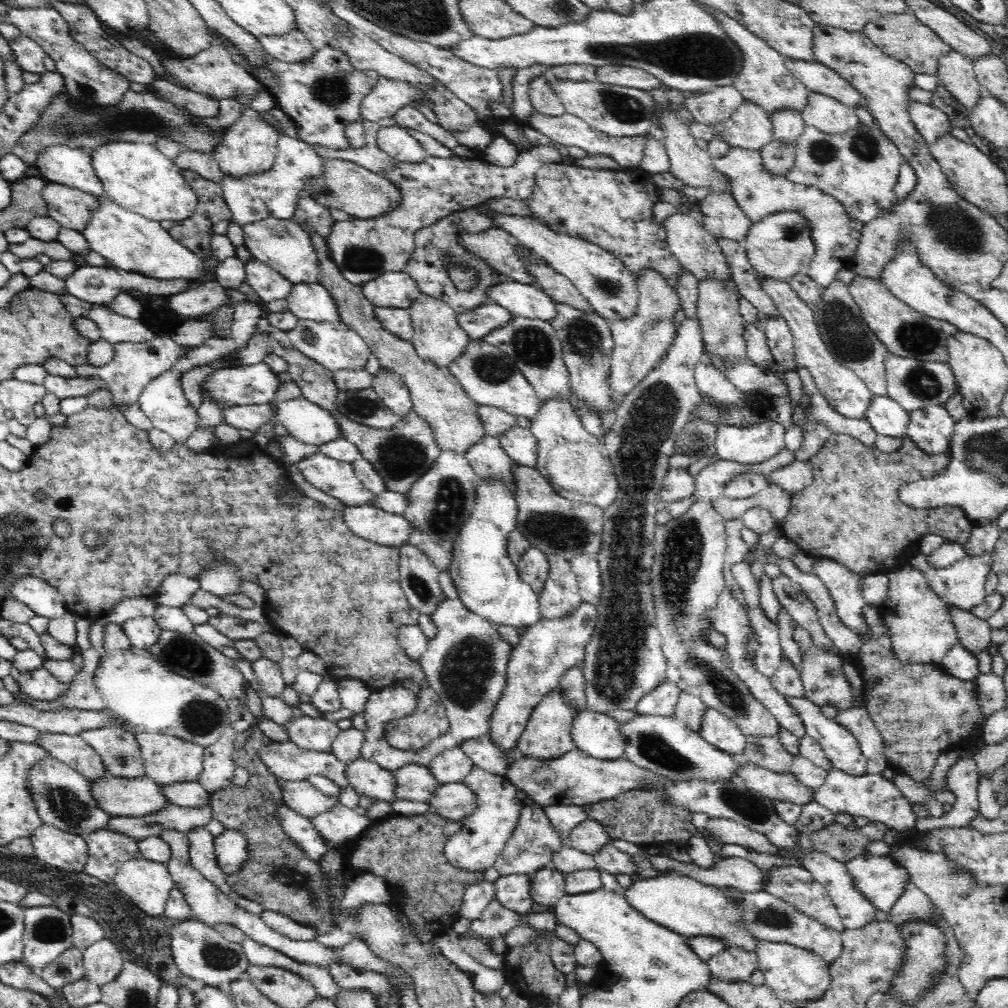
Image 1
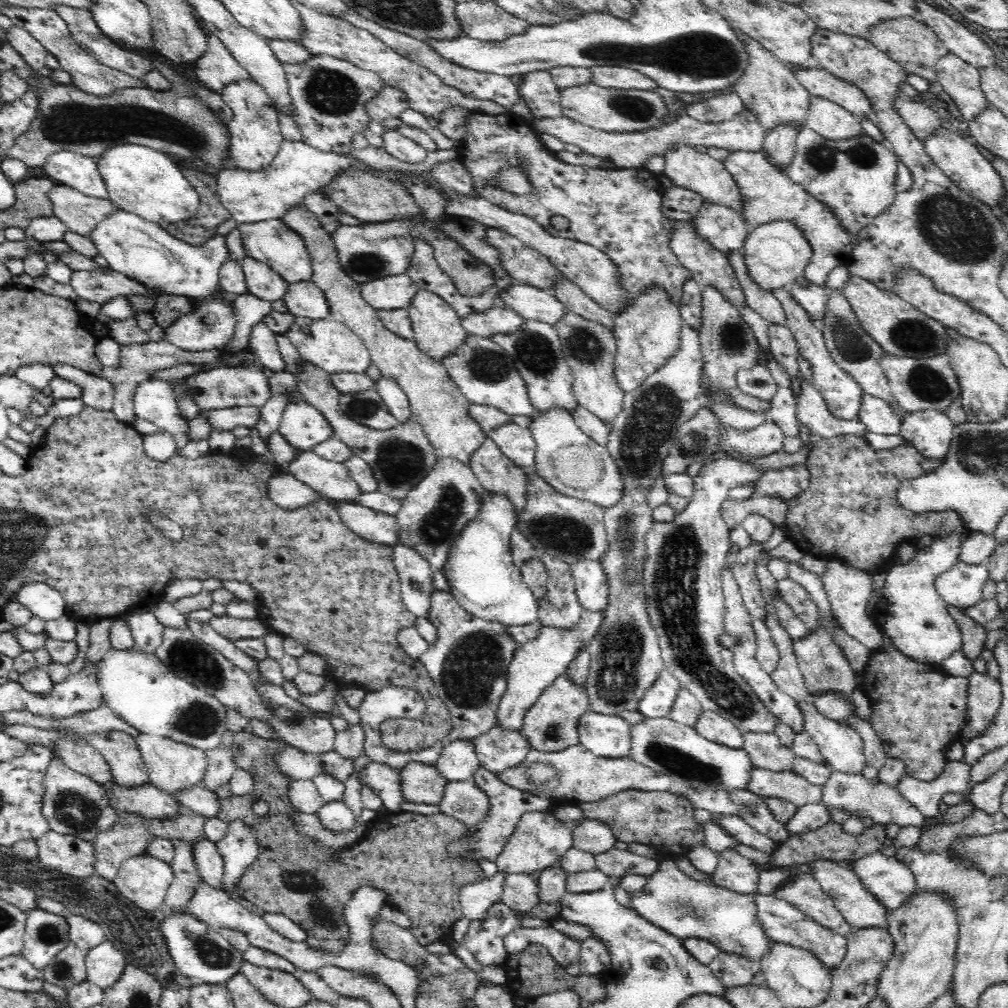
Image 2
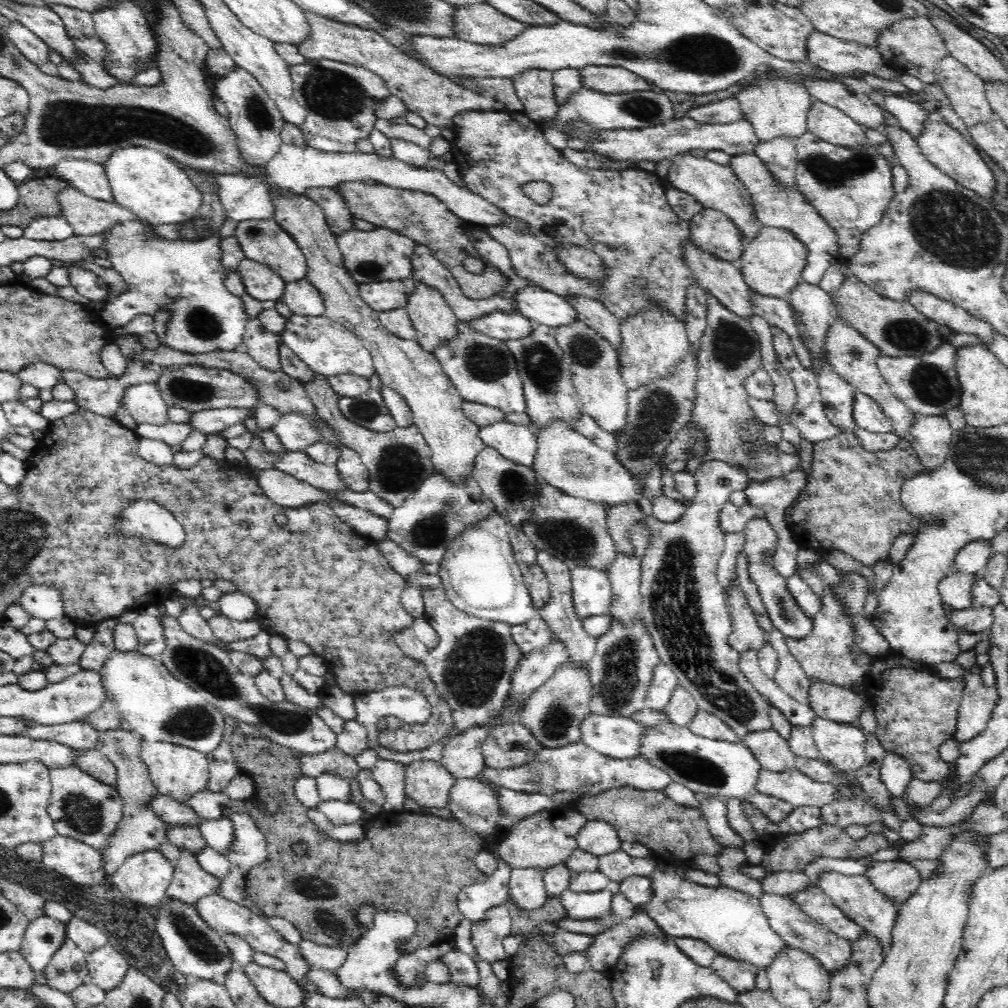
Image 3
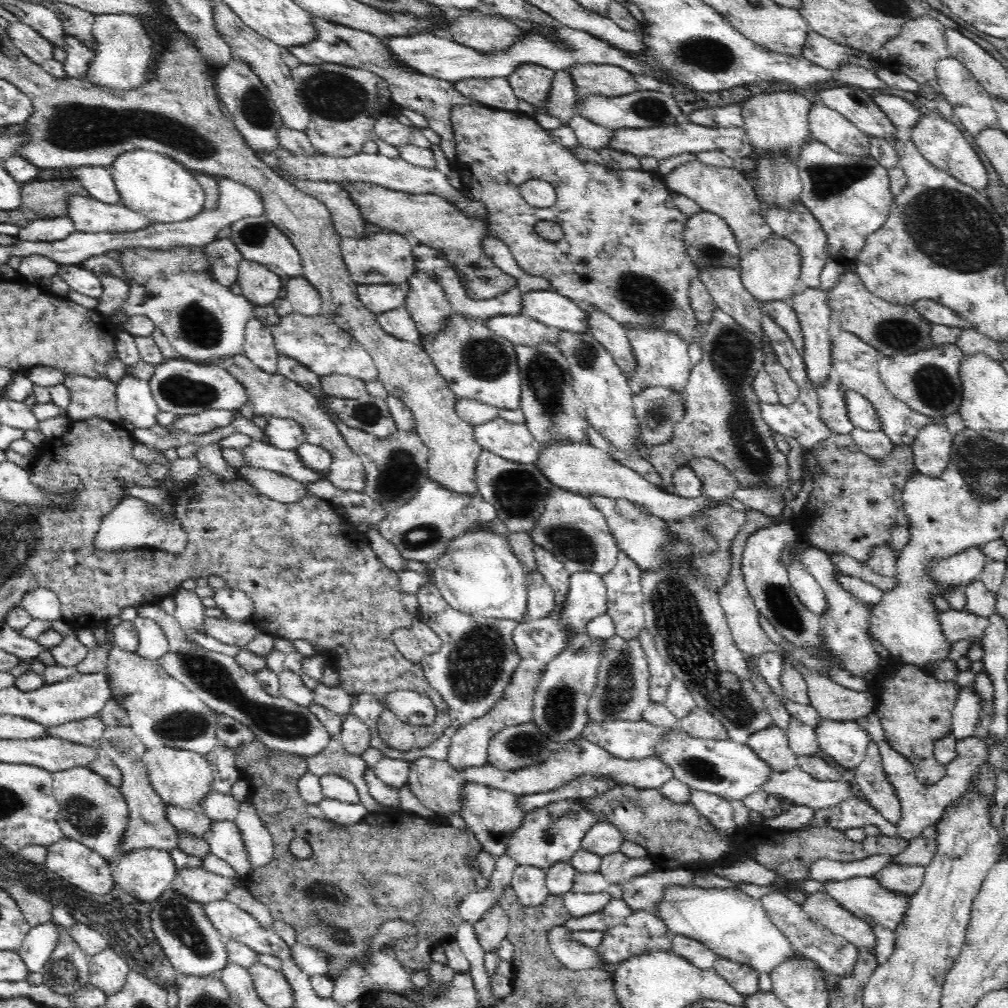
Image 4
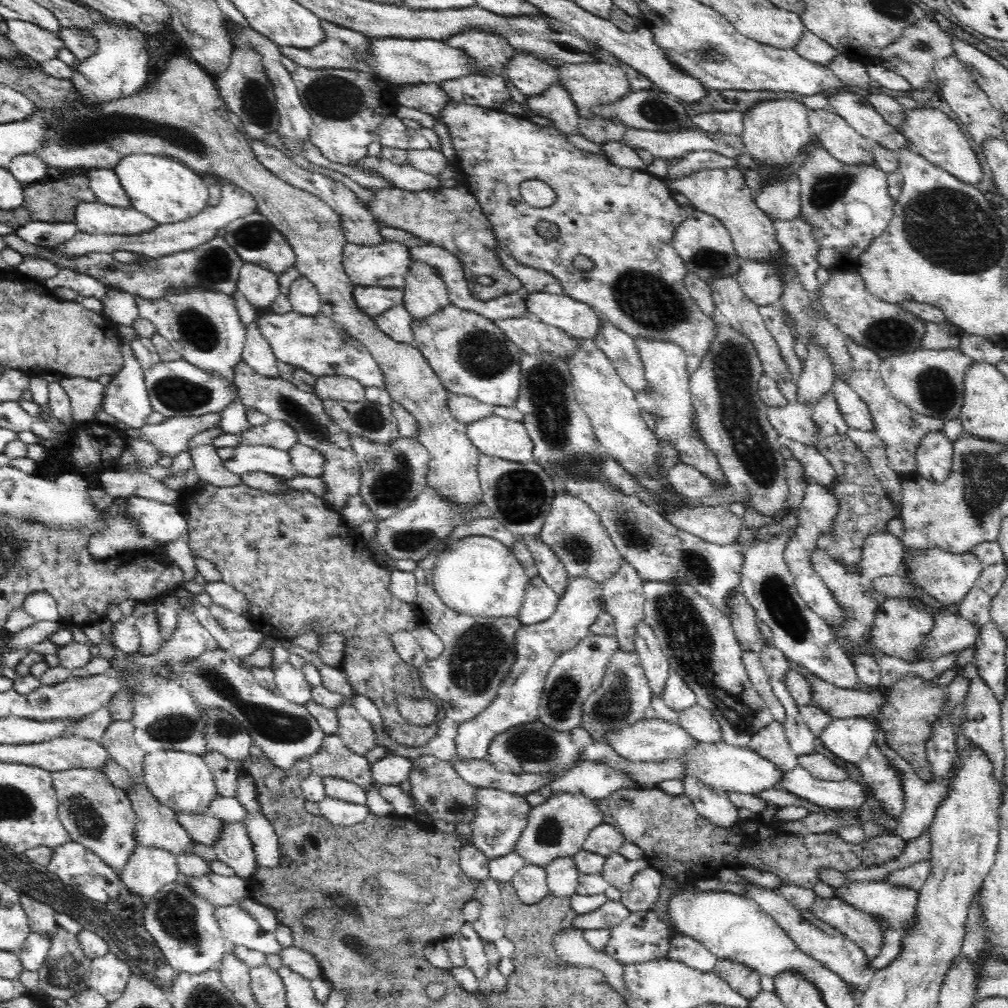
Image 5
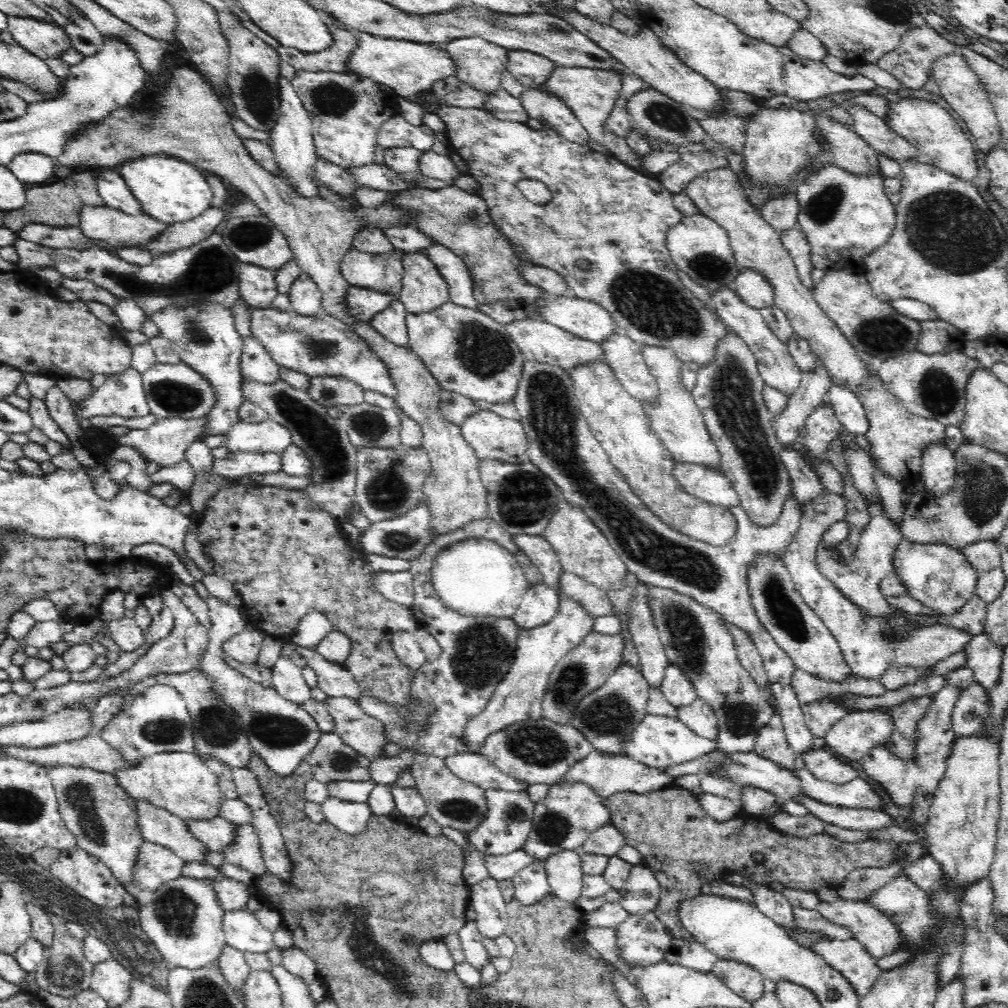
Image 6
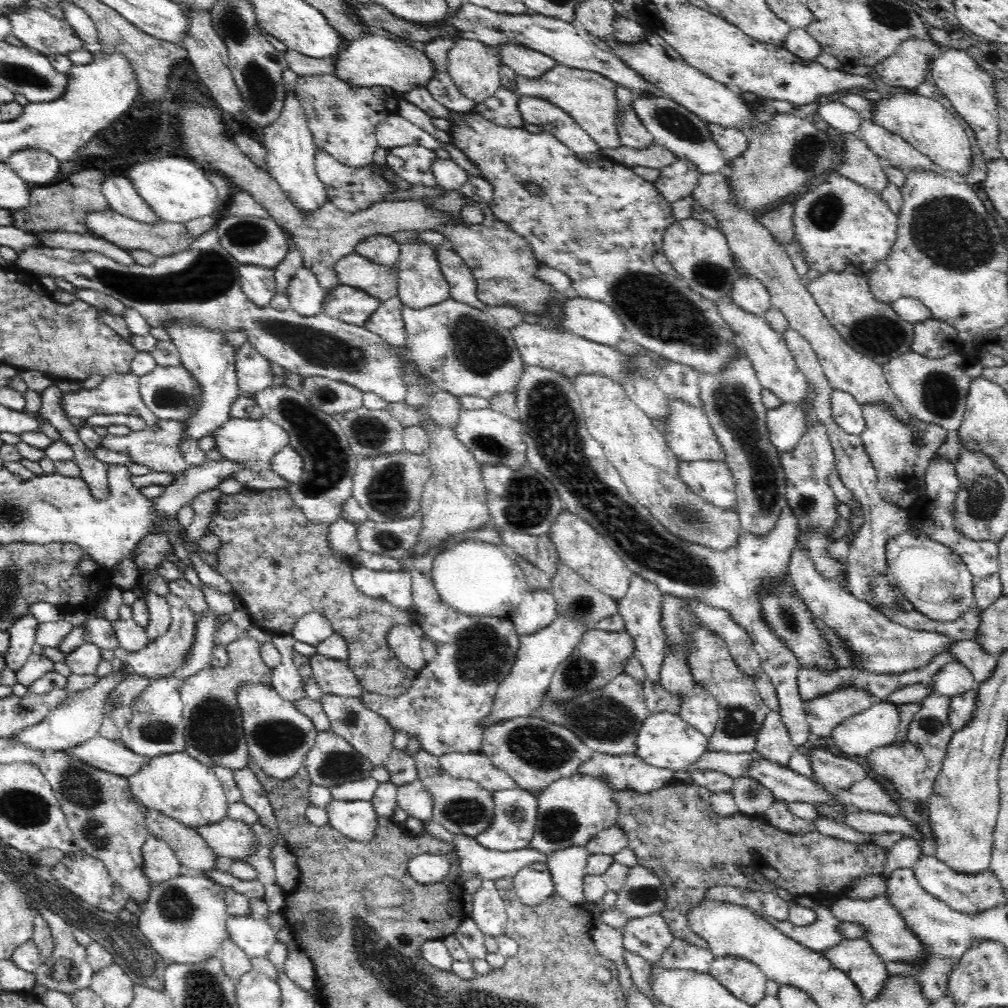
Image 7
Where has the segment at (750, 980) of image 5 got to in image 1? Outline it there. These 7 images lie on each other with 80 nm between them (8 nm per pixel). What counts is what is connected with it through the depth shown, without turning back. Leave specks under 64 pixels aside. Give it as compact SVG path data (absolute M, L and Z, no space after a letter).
M729 946L707 960L711 974L725 981L748 981L758 963L755 951L740 946Z

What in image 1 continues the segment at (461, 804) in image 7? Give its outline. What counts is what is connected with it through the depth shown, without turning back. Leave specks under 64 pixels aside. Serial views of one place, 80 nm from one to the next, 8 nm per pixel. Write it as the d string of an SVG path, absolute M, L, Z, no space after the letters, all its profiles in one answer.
M406 764L393 773L394 799L427 802L440 785L431 775L430 769L420 764Z

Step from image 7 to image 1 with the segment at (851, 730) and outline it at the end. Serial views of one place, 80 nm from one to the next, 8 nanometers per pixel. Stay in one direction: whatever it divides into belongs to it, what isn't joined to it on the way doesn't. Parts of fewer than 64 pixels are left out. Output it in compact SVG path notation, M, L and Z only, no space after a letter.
M784 696L788 704L800 715L806 732L822 745L834 769L866 777L867 758L862 754L858 741L834 719L822 714L821 708L806 698Z

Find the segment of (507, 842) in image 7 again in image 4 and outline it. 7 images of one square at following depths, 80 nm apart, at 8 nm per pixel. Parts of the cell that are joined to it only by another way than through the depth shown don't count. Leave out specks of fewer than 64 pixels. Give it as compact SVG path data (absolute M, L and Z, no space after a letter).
M464 779L461 788L459 815L463 818L466 828L474 832L476 839L482 843L482 848L495 858L505 854L505 840L521 825L524 816L514 794L468 779Z

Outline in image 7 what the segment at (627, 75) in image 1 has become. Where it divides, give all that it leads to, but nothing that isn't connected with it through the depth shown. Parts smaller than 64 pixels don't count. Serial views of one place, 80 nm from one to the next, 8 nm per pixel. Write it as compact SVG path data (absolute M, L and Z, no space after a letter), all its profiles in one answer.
M557 65L552 71L546 72L536 80L517 76L516 87L518 87L516 90L518 96L541 96L566 110L593 138L600 149L622 148L622 139L615 125L615 110L618 108L616 90L619 86L610 77L598 72Z

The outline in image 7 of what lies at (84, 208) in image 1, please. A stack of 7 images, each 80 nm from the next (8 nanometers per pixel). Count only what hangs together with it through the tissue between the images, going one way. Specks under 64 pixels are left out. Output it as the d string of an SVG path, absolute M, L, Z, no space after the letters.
M113 209L105 211L90 211L85 218L87 232L93 236L99 236L108 242L129 250L145 250L154 254L154 256L168 256L181 250L186 250L193 241L187 232L183 223L164 222L156 220L153 223L146 223L141 220L134 220L122 215Z

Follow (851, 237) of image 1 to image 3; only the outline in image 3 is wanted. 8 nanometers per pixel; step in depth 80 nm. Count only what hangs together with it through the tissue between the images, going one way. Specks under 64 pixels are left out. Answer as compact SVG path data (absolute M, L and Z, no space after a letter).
M740 153L732 155L729 167L733 170L736 178L746 187L750 197L750 203L754 207L753 213L758 224L762 227L784 227L794 232L798 239L808 247L808 259L804 267L802 278L810 284L818 285L826 270L832 264L846 263L848 258L842 256L840 251L840 237L836 229L822 217L816 209L800 192L797 185L784 185L776 178L776 175L768 169L766 162L762 161L756 153Z

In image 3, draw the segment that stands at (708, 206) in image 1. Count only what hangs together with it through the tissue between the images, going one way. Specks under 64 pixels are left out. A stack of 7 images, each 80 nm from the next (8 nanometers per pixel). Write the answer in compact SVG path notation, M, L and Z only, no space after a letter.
M704 208L689 220L690 239L698 247L720 259L734 262L745 249L744 235L728 213L716 208Z

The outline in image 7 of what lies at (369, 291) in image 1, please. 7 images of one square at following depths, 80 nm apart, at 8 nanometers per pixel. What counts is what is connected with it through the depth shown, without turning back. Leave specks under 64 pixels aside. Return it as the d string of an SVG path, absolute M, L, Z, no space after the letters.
M341 283L332 294L325 296L323 312L344 322L365 326L366 320L381 306L379 296Z

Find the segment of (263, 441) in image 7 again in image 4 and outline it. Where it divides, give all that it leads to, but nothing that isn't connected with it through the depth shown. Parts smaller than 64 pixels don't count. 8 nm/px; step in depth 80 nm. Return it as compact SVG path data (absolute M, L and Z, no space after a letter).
M268 418L268 425L264 428L270 436L271 445L281 450L298 450L300 446L309 443L306 430L293 418Z

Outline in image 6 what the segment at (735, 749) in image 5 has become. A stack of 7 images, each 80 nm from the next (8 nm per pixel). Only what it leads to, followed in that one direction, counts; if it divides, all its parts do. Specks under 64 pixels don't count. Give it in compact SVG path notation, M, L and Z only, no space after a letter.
M720 750L723 759L717 769L706 770L742 788L760 788L776 795L776 803L782 806L788 799L801 794L797 776L793 771L760 756L756 751L728 752Z

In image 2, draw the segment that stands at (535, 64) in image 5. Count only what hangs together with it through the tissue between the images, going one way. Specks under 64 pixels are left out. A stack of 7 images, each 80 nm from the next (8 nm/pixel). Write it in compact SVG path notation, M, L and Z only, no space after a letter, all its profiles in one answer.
M550 72L526 73L519 85L519 94L530 108L534 119L556 118L563 115L559 88Z

